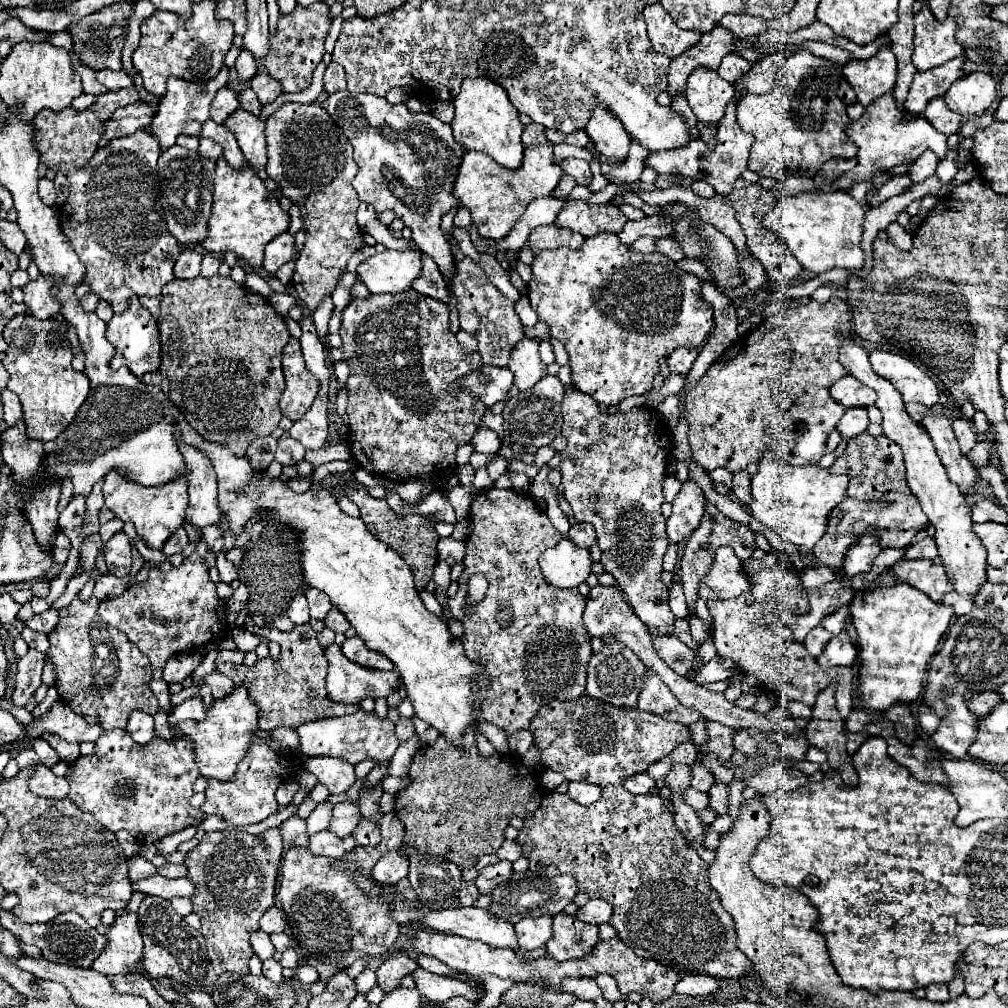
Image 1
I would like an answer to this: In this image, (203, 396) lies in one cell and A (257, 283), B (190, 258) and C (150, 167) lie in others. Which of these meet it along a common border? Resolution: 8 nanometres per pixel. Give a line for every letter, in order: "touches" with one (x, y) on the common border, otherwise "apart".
A: touches (255, 292)
B: touches (186, 279)
C: touches (160, 297)

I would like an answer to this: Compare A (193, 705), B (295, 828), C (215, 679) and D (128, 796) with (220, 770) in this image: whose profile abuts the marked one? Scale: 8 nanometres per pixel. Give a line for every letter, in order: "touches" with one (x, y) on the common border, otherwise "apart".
A: touches (192, 720)
B: apart
C: touches (225, 694)
D: touches (192, 751)

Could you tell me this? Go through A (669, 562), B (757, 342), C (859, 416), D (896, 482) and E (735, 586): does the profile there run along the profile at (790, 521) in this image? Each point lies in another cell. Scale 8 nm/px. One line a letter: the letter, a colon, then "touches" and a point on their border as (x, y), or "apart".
A: apart
B: touches (789, 463)
C: apart
D: touches (835, 506)
E: apart

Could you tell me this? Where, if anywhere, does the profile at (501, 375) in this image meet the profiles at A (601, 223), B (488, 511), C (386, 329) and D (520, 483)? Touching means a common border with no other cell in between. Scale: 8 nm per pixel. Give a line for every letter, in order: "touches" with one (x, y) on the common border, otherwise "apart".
A: apart
B: apart
C: touches (477, 397)
D: apart

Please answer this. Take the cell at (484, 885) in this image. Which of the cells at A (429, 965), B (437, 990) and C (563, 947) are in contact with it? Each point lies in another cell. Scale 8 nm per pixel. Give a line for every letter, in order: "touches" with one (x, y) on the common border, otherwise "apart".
A: apart
B: apart
C: apart

